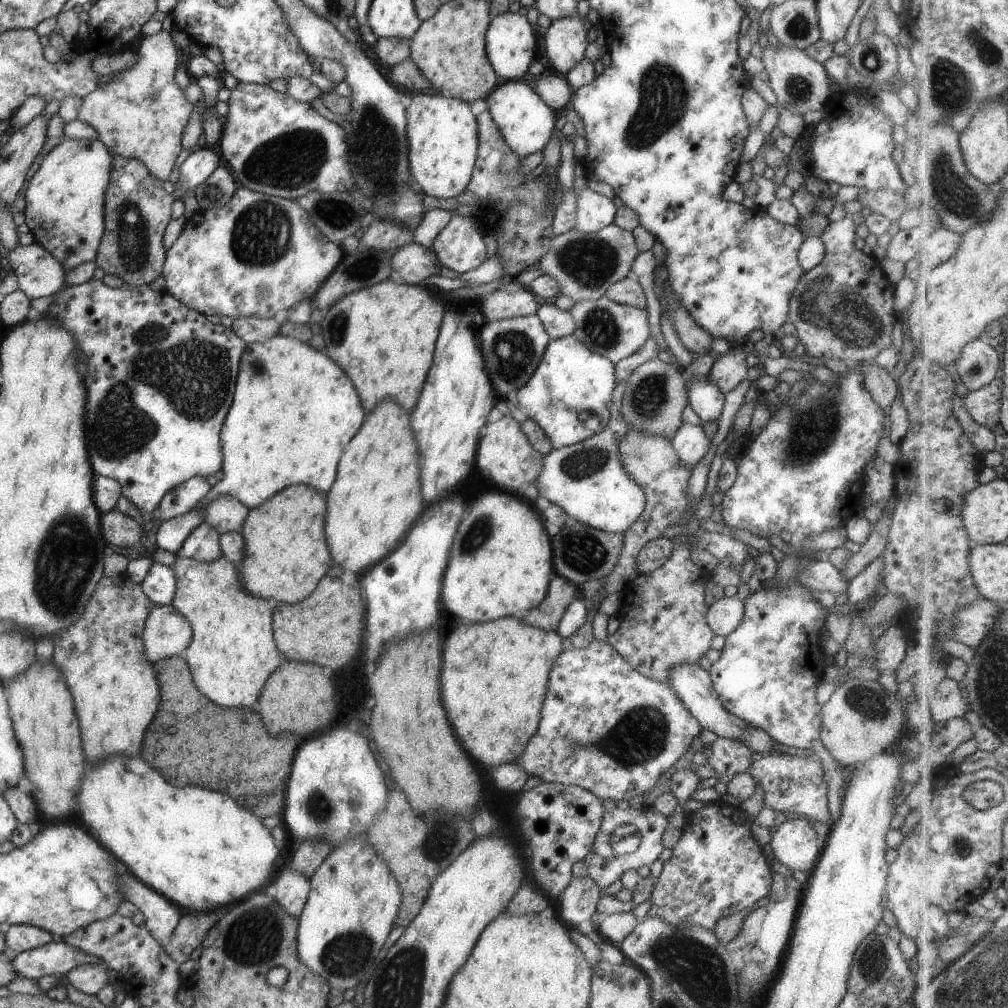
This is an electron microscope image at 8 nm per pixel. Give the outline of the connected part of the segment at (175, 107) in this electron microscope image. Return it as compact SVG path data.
M167 30L144 36L134 47L138 54L138 63L115 77L109 84L102 84L96 90L83 98L78 120L86 122L95 128L99 139L109 148L113 155L120 155L127 159L138 159L150 171L150 174L163 183L168 181L168 175L181 151L181 140L184 127L187 125L194 104L190 104L184 97L184 91L176 85L174 73L178 68L178 48Z

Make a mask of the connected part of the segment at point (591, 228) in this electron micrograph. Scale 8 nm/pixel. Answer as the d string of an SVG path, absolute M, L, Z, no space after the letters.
M587 187L577 198L574 228L583 233L596 232L612 223L616 213L617 208L611 198Z

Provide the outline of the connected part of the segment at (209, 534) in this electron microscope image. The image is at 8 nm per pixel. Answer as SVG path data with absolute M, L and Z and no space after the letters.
M202 521L190 533L190 536L184 540L182 548L177 552L177 556L204 562L214 562L224 556L219 540L219 532Z

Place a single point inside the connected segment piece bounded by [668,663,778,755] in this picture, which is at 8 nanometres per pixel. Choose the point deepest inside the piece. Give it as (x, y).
(693, 685)

